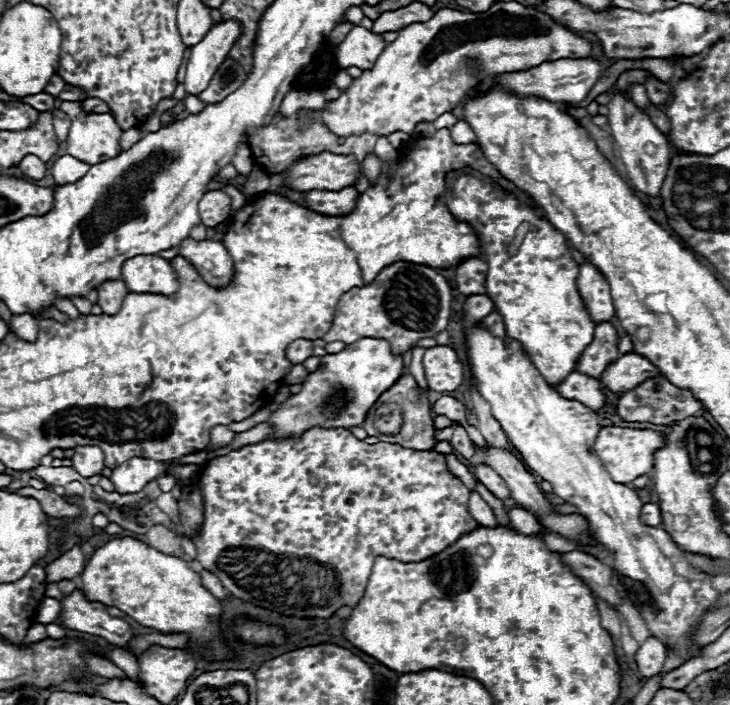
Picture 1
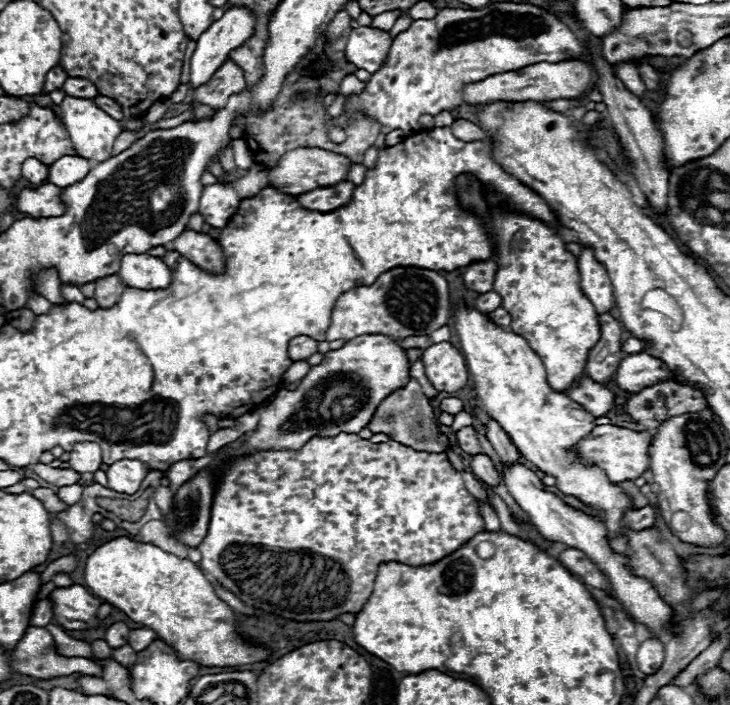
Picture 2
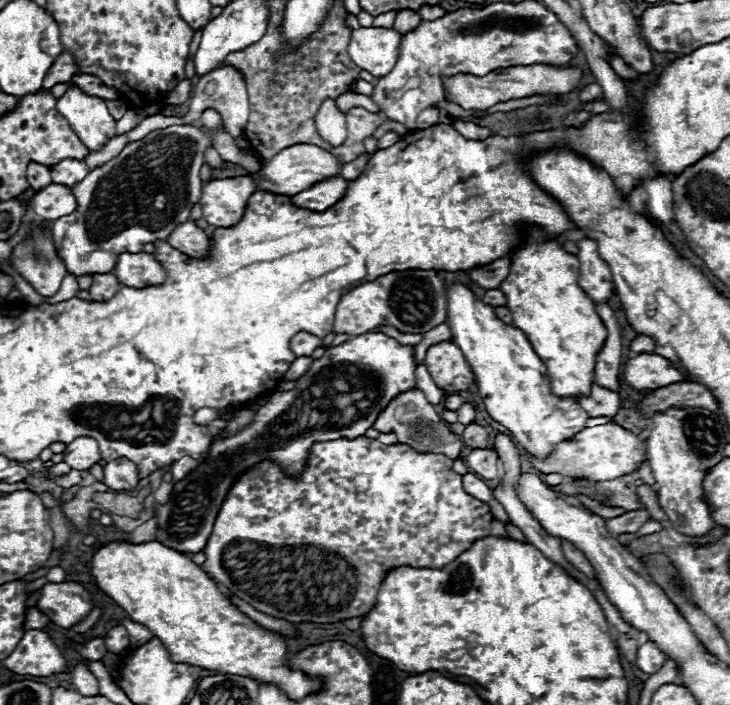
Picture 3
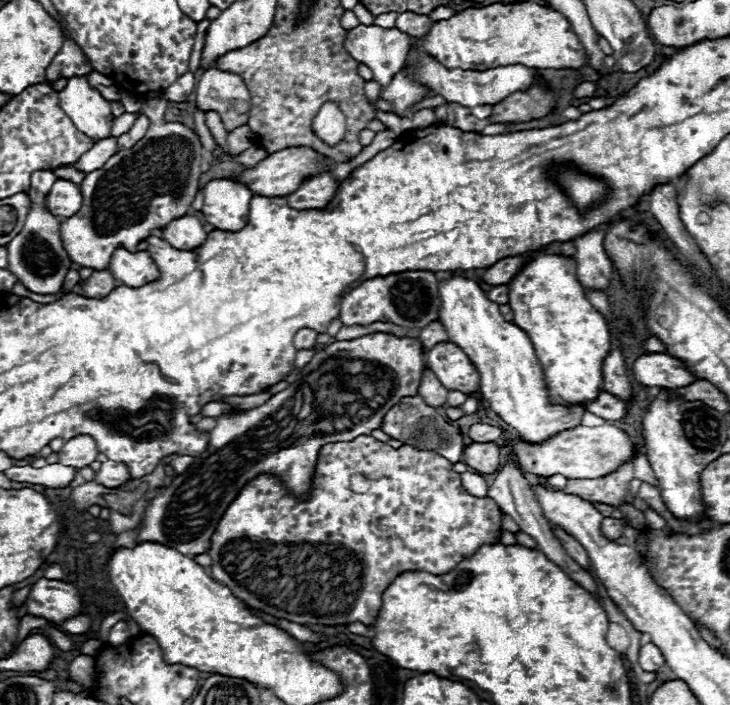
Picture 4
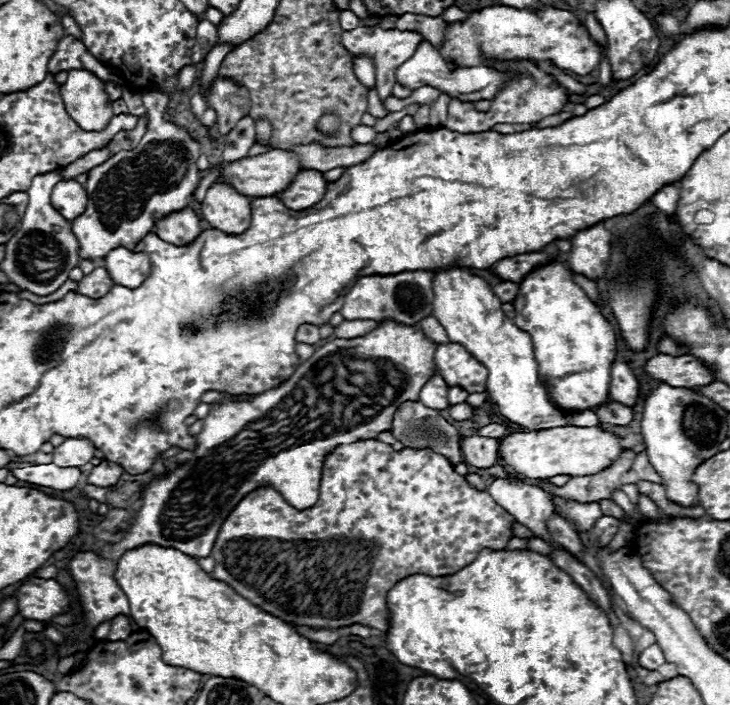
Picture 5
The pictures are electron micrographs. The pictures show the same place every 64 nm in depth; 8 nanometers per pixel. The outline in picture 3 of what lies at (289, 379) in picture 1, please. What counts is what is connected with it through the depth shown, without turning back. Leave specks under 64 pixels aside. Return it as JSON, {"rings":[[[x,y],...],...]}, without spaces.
{"rings":[[[302,356],[302,358],[296,358],[286,374],[286,378],[300,378],[312,364],[312,356]]]}

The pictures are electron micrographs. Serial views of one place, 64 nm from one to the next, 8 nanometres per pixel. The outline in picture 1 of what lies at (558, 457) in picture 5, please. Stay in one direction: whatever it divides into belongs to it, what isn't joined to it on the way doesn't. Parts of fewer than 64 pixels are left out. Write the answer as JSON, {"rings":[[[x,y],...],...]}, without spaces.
{"rings":[[[602,426],[592,450],[596,452],[596,456],[600,458],[600,462],[604,464],[604,468],[608,470],[608,474],[612,476],[614,482],[620,484],[628,484],[638,476],[650,474],[652,466],[654,466],[654,452],[662,446],[662,434],[660,432],[652,432],[652,430],[634,430],[634,428],[616,428],[616,426]]]}

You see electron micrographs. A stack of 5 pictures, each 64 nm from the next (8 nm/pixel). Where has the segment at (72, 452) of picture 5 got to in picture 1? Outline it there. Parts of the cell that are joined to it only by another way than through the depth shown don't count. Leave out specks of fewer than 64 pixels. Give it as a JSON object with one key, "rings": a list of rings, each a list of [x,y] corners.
{"rings":[[[76,446],[74,456],[70,460],[72,468],[86,478],[98,476],[104,470],[104,452],[100,446]]]}

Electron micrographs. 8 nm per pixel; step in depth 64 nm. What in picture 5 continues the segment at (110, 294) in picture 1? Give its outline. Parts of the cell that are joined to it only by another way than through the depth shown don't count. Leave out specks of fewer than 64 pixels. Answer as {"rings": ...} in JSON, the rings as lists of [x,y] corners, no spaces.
{"rings":[[[96,268],[94,272],[86,274],[80,282],[78,282],[78,294],[90,296],[90,298],[100,298],[104,296],[110,288],[114,286],[110,274],[104,268]]]}

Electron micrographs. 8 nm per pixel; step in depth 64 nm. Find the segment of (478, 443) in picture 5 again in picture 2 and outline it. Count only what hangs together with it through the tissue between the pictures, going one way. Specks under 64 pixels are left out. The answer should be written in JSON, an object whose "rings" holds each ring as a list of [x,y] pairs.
{"rings":[[[486,454],[472,456],[470,458],[470,470],[484,484],[488,484],[488,486],[496,486],[498,484],[498,472],[496,472],[494,462],[492,462],[490,456],[486,456]]]}

